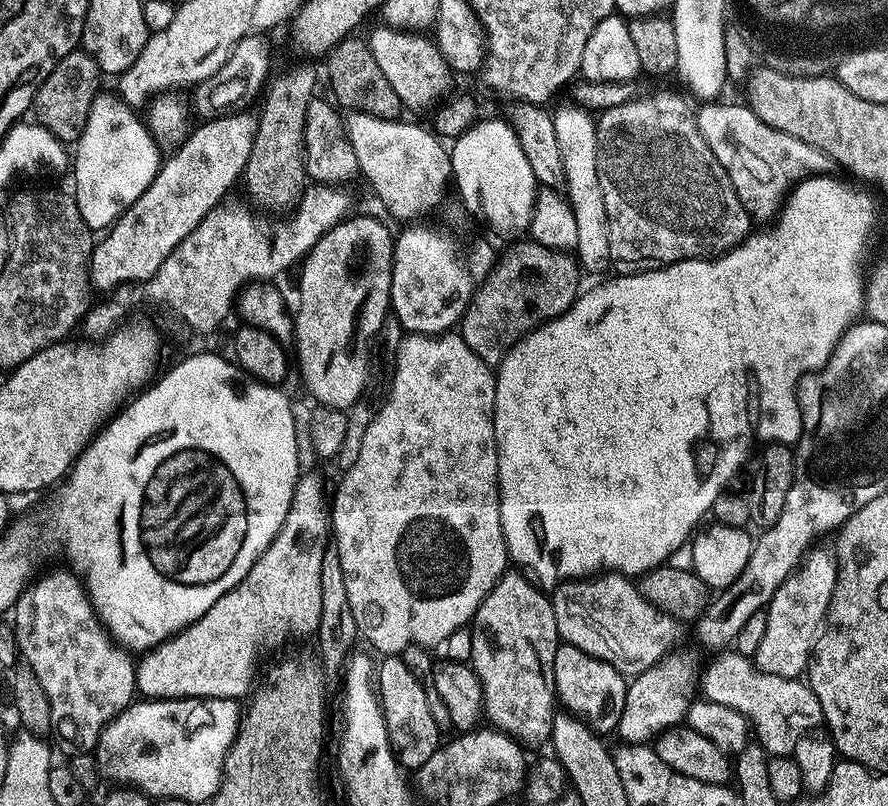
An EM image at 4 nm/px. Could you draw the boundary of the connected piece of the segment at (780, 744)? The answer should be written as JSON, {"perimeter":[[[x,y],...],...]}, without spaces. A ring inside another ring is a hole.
{"perimeter":[[[724,650],[715,656],[700,680],[703,699],[740,713],[751,729],[753,726],[757,743],[768,751],[769,757],[791,756],[802,736],[823,723],[821,703],[805,681],[766,674],[756,667],[751,657],[735,650]]]}

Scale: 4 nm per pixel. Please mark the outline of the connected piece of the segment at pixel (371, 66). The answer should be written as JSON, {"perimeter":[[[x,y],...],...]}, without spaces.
{"perimeter":[[[353,34],[339,40],[323,57],[322,72],[323,75],[324,72],[328,75],[328,84],[332,87],[331,99],[348,112],[365,112],[383,120],[395,120],[402,112],[398,94],[394,94],[390,82],[386,82],[382,69],[378,67],[378,62],[374,62],[374,54],[368,49],[367,43],[358,37],[359,35]]]}

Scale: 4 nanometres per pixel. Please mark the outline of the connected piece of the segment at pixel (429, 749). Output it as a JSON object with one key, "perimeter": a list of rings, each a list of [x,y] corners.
{"perimeter":[[[388,654],[381,660],[384,661],[374,672],[374,687],[380,697],[380,708],[384,711],[388,741],[392,743],[401,768],[419,770],[423,764],[430,762],[430,754],[440,749],[442,730],[434,722],[434,714],[430,714],[425,681],[414,678],[399,654]]]}

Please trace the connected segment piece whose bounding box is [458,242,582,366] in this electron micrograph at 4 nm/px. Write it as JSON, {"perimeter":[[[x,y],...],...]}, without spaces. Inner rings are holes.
{"perimeter":[[[524,242],[513,243],[516,245],[505,256],[503,253],[497,259],[491,274],[480,283],[476,293],[472,295],[472,301],[468,303],[468,309],[464,311],[464,316],[458,325],[458,335],[464,339],[466,346],[470,346],[470,350],[478,354],[480,361],[489,366],[499,365],[505,354],[535,328],[548,323],[555,316],[561,316],[576,301],[582,288],[580,285],[581,269],[569,253],[555,252],[535,242],[520,243]]]}

